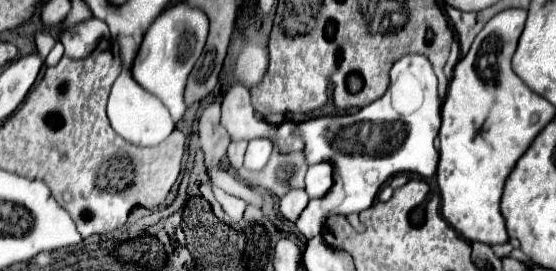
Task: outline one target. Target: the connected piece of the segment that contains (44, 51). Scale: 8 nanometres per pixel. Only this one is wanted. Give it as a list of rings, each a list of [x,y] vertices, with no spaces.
[[[37,32],[37,34],[35,34],[35,42],[37,42],[37,52],[39,52],[41,58],[45,60],[47,54],[49,54],[49,50],[55,46],[55,40],[53,40],[51,34],[47,34],[47,32]]]

